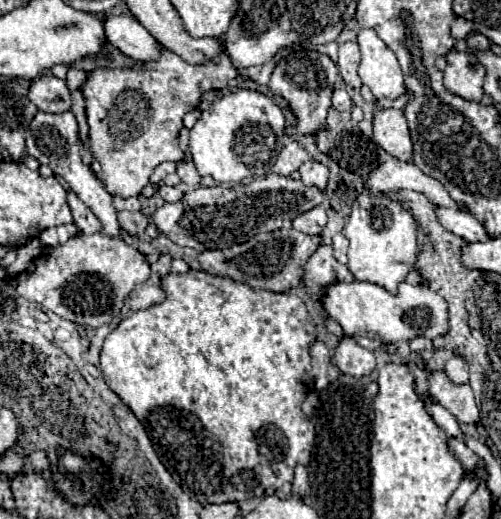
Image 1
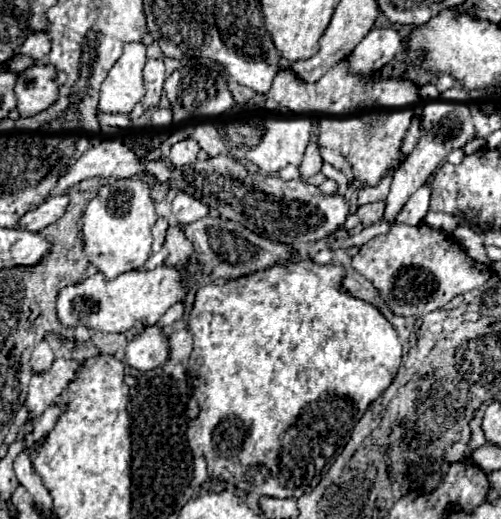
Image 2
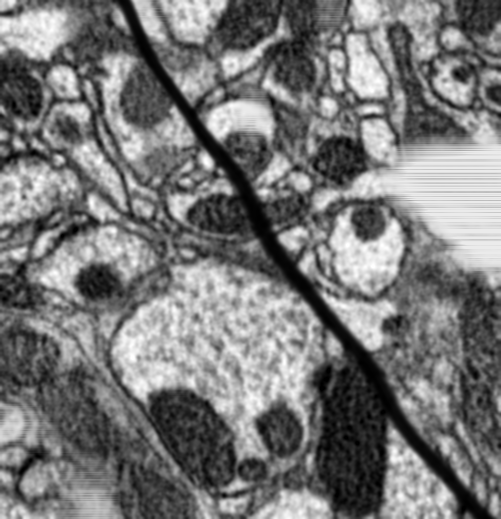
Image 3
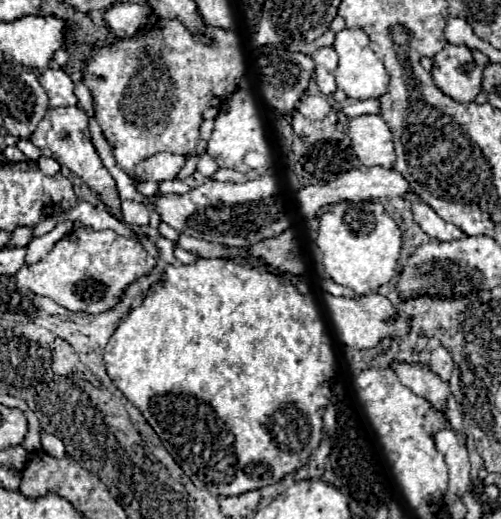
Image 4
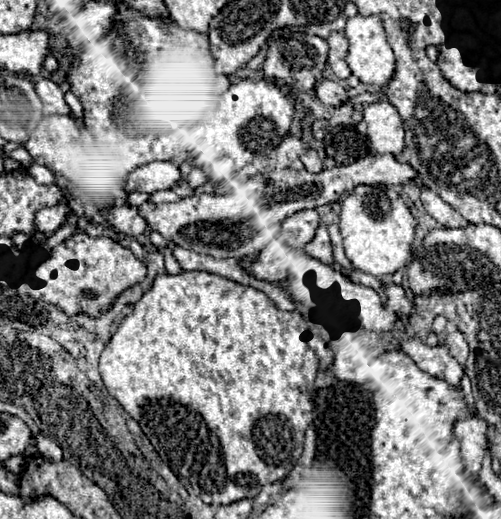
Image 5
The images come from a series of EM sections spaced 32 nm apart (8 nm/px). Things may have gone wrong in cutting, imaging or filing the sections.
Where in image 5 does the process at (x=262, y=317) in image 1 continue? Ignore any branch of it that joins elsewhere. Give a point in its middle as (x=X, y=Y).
(x=223, y=383)

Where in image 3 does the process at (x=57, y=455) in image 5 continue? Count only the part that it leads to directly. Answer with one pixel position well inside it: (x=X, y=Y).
(x=50, y=448)

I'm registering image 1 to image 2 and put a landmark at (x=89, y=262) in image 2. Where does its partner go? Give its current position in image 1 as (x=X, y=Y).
(x=411, y=271)

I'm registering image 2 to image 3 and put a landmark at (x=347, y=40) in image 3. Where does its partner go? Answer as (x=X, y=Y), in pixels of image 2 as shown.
(x=144, y=50)

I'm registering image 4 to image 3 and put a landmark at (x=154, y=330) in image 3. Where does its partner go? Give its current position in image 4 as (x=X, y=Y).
(x=155, y=334)

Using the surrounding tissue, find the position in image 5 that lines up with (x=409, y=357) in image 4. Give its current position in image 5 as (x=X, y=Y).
(x=425, y=342)

